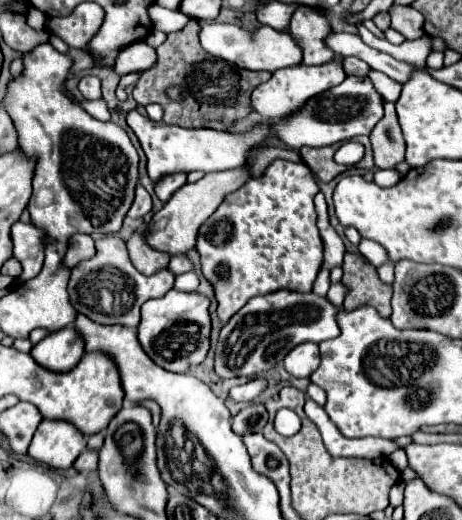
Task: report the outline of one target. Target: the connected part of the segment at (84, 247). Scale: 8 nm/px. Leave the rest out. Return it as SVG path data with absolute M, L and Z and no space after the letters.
M77 233L75 239L69 239L69 251L65 255L65 263L69 267L75 267L83 259L91 259L95 255L95 241L91 235Z

